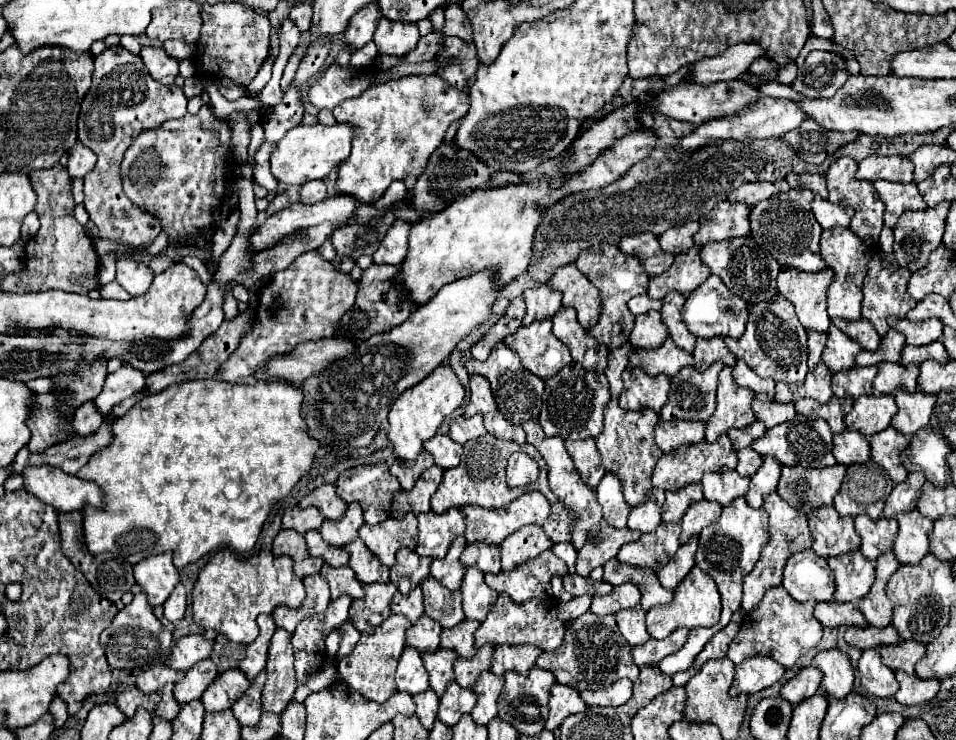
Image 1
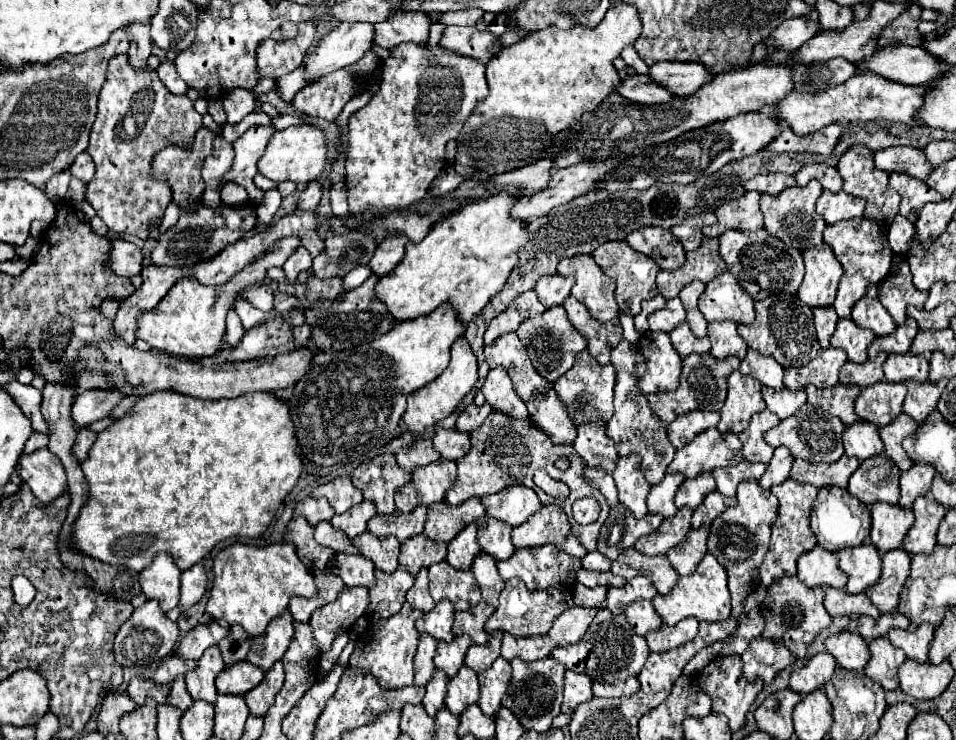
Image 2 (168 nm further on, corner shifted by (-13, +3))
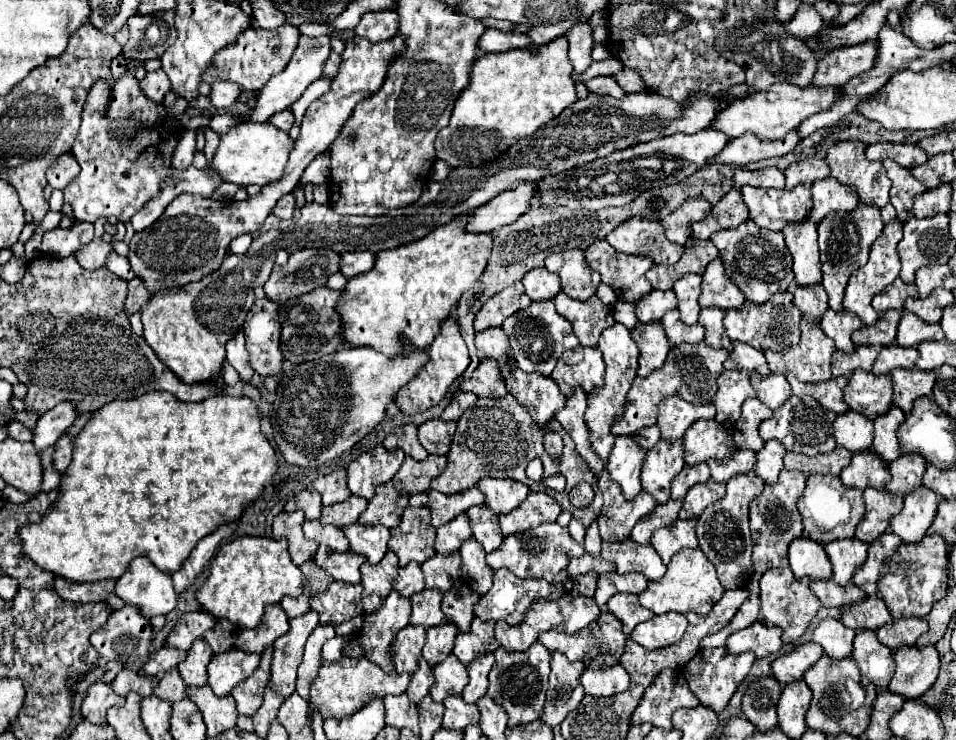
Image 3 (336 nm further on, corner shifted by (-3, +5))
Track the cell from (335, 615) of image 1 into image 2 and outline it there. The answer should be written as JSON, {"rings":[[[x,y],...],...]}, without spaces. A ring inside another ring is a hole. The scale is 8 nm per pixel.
{"rings":[[[346,587],[340,591],[334,603],[328,603],[322,609],[314,611],[314,615],[310,617],[310,625],[314,631],[316,645],[322,653],[330,649],[338,633],[352,631],[352,625],[358,617],[364,615],[368,603],[370,599],[366,587]]]}

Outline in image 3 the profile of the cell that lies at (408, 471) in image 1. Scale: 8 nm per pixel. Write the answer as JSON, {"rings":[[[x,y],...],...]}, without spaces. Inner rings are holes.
{"rings":[[[408,423],[402,427],[396,427],[384,441],[386,449],[402,449],[412,459],[424,459],[428,457],[428,451],[420,445],[416,437],[416,425]]]}

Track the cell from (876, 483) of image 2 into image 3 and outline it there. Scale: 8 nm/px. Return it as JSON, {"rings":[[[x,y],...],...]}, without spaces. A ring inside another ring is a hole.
{"rings":[[[874,451],[854,453],[850,465],[842,469],[840,479],[846,487],[852,487],[852,489],[864,491],[864,489],[872,487],[872,489],[884,491],[890,481],[888,463],[882,461],[880,457],[876,457]]]}

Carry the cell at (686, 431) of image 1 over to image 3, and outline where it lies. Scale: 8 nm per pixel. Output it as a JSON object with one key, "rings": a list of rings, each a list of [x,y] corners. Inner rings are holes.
{"rings":[[[668,397],[660,403],[658,427],[664,441],[678,441],[684,431],[698,419],[714,419],[714,405],[692,405],[678,397]]]}

